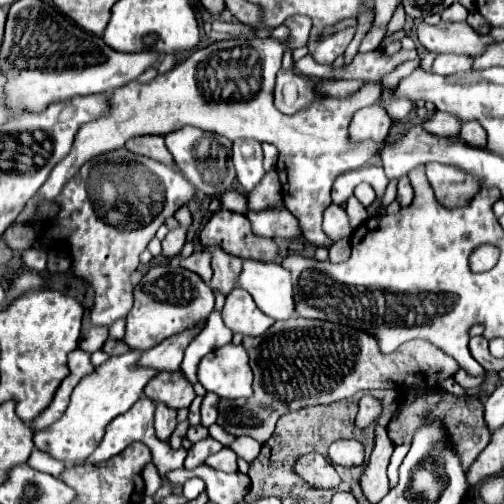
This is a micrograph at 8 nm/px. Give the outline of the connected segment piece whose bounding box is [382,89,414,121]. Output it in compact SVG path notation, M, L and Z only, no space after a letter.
M388 89L382 93L382 99L386 101L386 109L390 111L390 117L394 121L402 121L408 117L408 113L414 109L413 103L408 99L392 99L392 95L388 93Z

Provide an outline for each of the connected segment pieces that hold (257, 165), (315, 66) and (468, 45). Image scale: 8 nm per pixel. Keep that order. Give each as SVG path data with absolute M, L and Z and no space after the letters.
M236 139L234 141L234 167L238 173L238 183L246 193L250 193L264 177L262 147L256 139Z
M310 53L296 61L296 71L298 71L298 73L302 73L302 75L306 75L306 77L322 79L322 65L320 65L316 59L312 59L312 55L310 55Z
M444 23L416 25L416 37L426 51L436 53L460 53L460 55L478 55L492 41L476 33L468 23Z

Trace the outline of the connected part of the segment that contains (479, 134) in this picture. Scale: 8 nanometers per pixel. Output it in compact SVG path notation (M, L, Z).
M468 121L460 129L460 139L474 147L486 147L486 131L476 121Z

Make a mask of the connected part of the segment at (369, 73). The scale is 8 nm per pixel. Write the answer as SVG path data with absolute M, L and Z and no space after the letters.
M374 49L366 53L358 53L348 67L336 67L334 77L336 79L368 79L368 81L378 81L384 73L392 71L400 63L416 59L416 51L400 51L394 57L388 57L384 51Z

